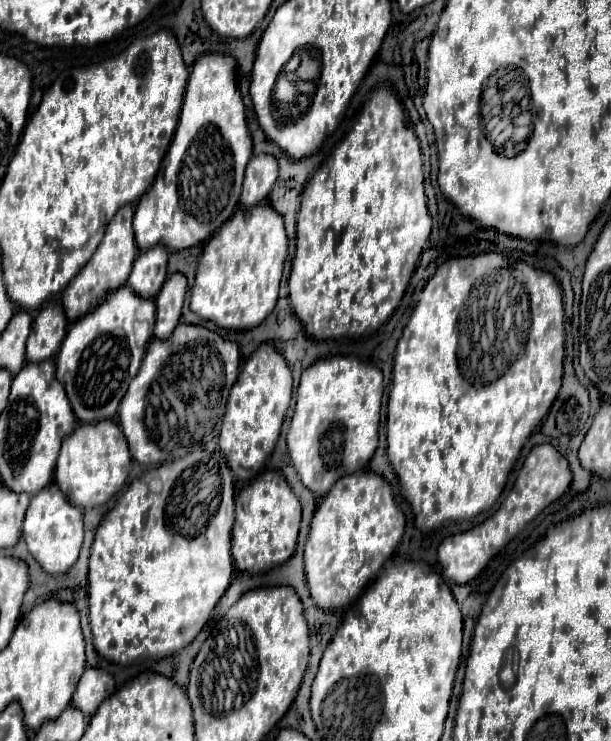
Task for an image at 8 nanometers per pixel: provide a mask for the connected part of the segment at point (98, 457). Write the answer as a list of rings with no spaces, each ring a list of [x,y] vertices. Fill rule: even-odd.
[[[114,421],[84,423],[68,439],[64,439],[56,463],[56,485],[64,497],[76,507],[98,507],[114,497],[126,483],[130,473],[130,451],[124,433]]]

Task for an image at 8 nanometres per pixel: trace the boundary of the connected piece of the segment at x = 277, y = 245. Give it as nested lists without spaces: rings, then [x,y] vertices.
[[[256,205],[250,209],[238,209],[224,227],[206,243],[198,269],[196,269],[196,281],[190,291],[190,309],[206,321],[216,323],[222,329],[232,331],[248,331],[256,325],[260,325],[274,309],[278,299],[278,287],[282,277],[282,267],[286,259],[288,249],[288,237],[284,231],[284,219],[272,211],[270,205]]]

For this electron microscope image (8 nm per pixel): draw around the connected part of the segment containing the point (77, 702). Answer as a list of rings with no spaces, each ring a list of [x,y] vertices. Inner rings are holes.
[[[86,667],[76,695],[72,697],[72,705],[80,711],[84,711],[86,717],[92,717],[96,713],[96,707],[108,697],[112,695],[116,689],[114,677],[104,671],[104,669],[96,669],[96,667]]]

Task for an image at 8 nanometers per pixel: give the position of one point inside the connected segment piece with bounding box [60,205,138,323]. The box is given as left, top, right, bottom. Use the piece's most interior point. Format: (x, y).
(109, 267)

